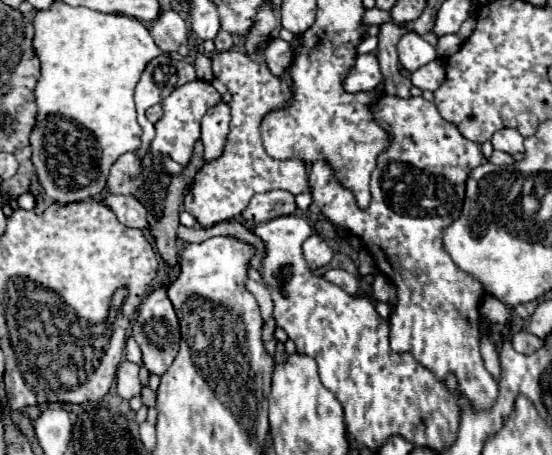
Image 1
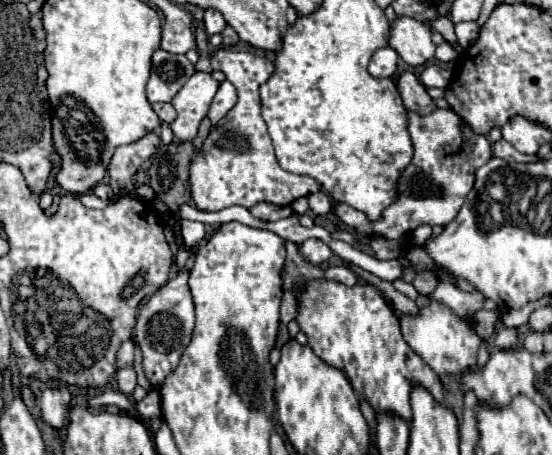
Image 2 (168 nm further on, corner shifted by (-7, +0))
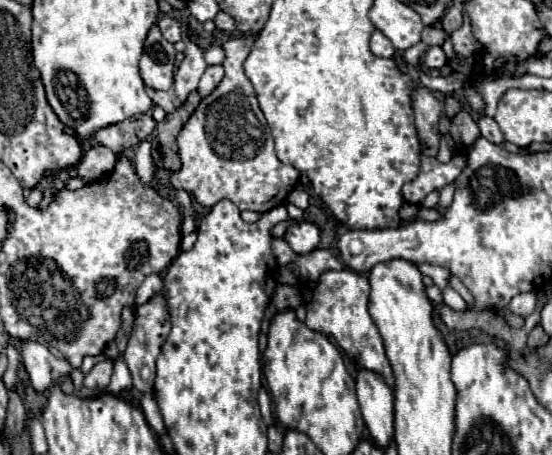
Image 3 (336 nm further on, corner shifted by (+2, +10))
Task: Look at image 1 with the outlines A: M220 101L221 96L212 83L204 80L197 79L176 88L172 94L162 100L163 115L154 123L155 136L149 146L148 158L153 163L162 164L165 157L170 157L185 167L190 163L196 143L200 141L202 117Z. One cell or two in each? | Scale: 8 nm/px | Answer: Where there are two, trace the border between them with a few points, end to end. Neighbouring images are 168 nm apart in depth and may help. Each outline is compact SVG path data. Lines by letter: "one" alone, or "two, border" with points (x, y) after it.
A: one

